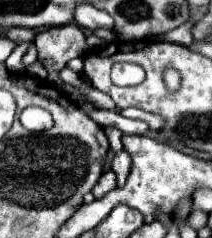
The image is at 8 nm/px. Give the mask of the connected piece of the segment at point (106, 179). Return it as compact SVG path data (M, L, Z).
M109 170L109 172L103 172L99 182L95 184L95 188L91 190L95 198L103 198L107 192L111 192L115 188L115 174Z

